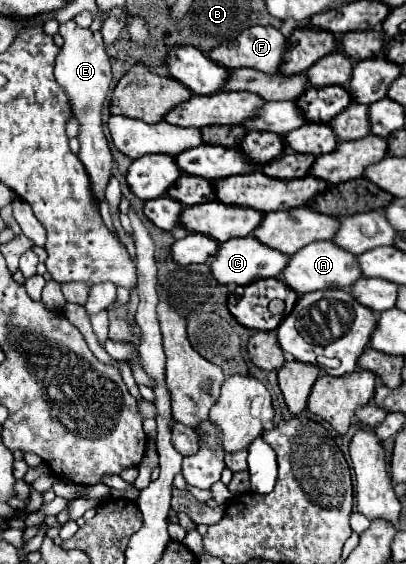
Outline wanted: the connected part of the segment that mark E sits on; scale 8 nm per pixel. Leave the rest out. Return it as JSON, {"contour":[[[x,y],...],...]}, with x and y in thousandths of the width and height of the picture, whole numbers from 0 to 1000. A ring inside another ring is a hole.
{"contour":[[[165,37],[145,48],[145,62],[155,66],[160,80],[150,83],[150,94],[140,98],[135,137],[145,151],[165,161],[180,200],[200,222],[195,282],[209,293],[209,303],[224,317],[224,342],[234,346],[234,356],[249,360],[259,353],[264,324],[278,310],[278,278],[273,278],[254,225],[249,225],[249,190],[254,190],[254,179],[264,172],[268,147],[273,147],[273,115],[268,115],[268,101],[259,94],[254,66],[244,55],[200,51],[185,37]]]}

